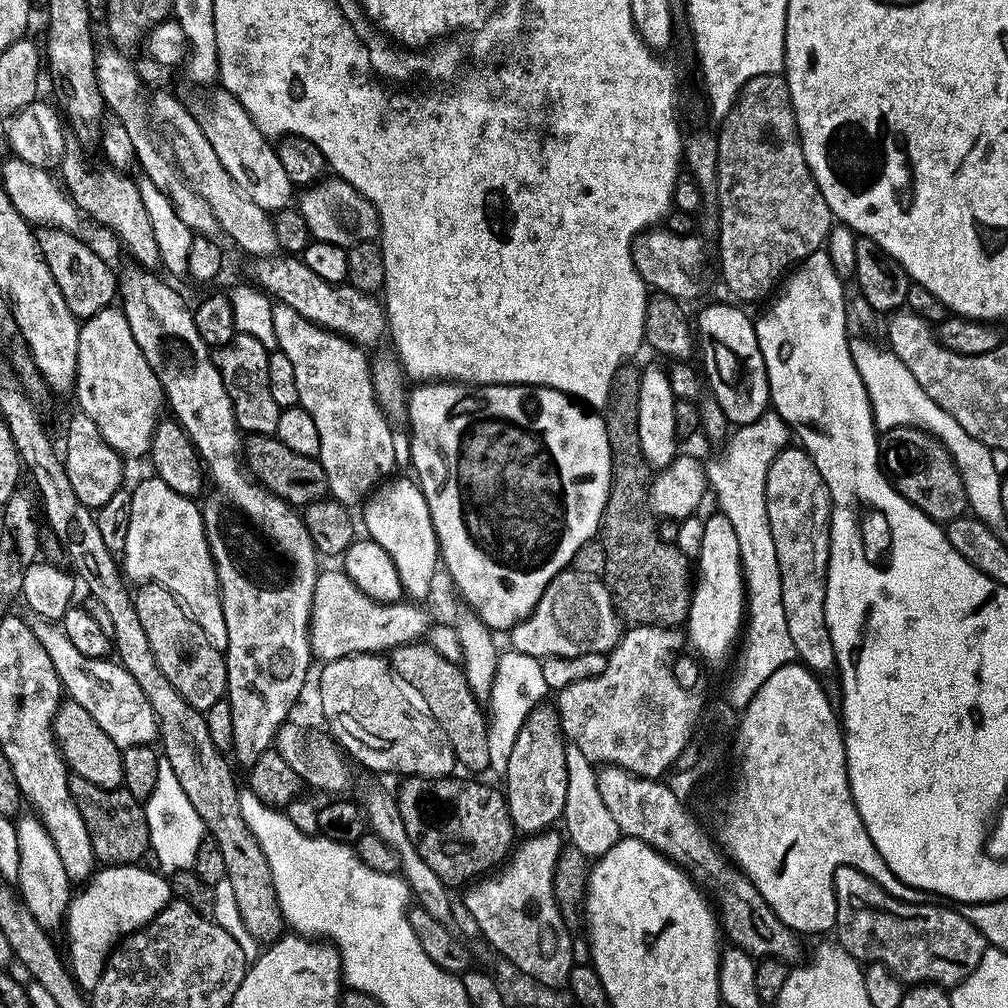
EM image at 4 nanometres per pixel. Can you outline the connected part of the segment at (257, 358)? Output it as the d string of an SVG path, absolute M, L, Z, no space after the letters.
M237 332L229 344L215 349L216 369L222 374L226 394L230 394L232 409L236 415L236 424L245 433L258 436L270 436L275 433L282 409L274 402L270 394L270 374L268 373L269 349L245 332Z

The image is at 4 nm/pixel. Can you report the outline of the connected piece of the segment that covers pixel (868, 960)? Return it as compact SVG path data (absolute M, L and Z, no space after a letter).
M842 864L834 870L832 885L836 895L835 939L841 948L865 965L886 966L908 986L938 984L951 990L970 978L978 962L982 962L984 936L955 907L943 908L940 902L915 904L894 898L851 864Z

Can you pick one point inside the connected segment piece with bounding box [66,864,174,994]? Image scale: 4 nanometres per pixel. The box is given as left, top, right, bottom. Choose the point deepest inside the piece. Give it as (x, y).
(119, 899)

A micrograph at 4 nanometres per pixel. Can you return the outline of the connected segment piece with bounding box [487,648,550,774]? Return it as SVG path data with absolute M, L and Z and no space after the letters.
M511 648L501 651L498 655L497 668L493 678L488 699L488 730L489 739L489 769L502 774L509 764L510 753L517 741L518 730L525 724L526 718L543 703L550 690L546 686L546 678L542 673L542 662L532 655L522 654Z

